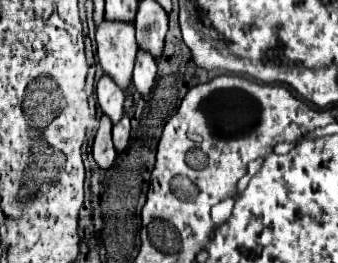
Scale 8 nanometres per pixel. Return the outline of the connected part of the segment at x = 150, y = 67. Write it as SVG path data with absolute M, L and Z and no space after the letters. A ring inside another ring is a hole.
M138 52L136 66L134 66L134 88L142 94L142 98L148 98L156 84L156 62L146 52Z

